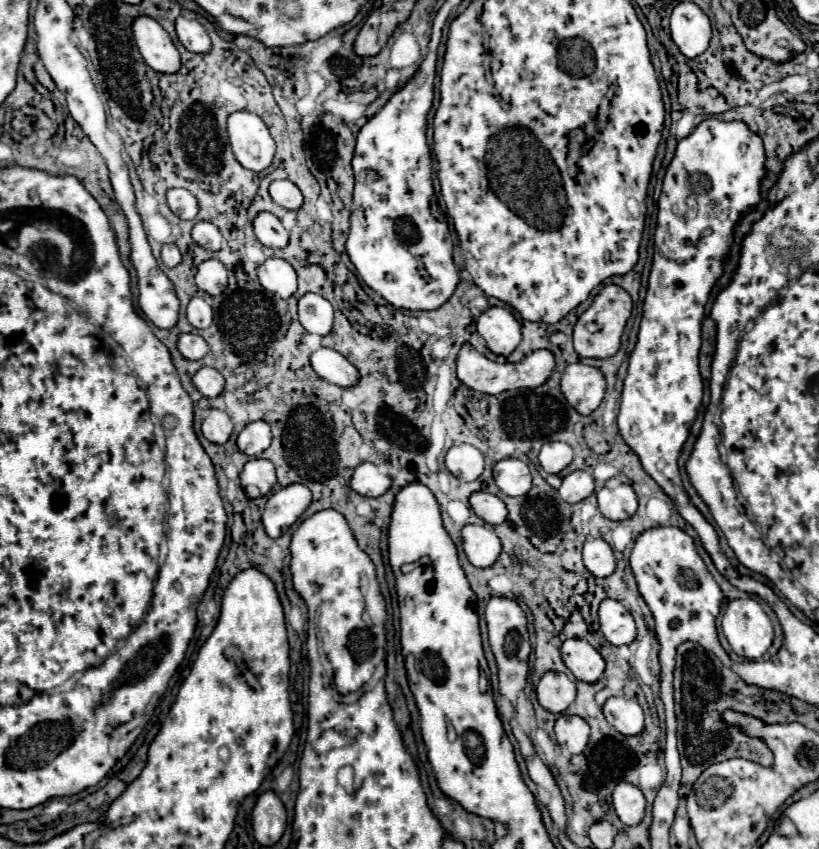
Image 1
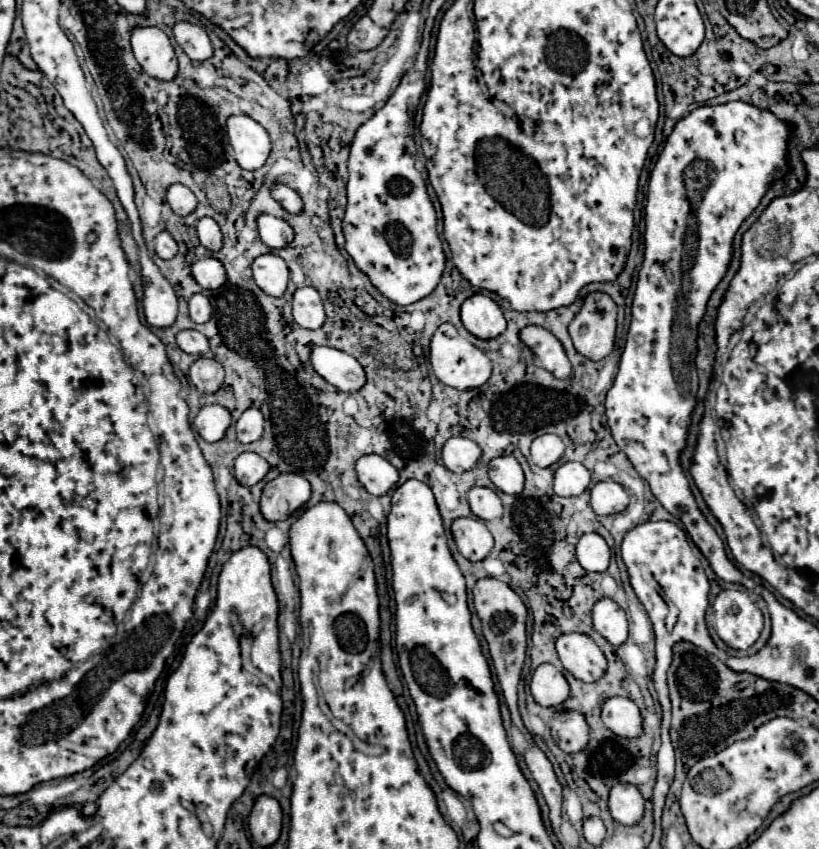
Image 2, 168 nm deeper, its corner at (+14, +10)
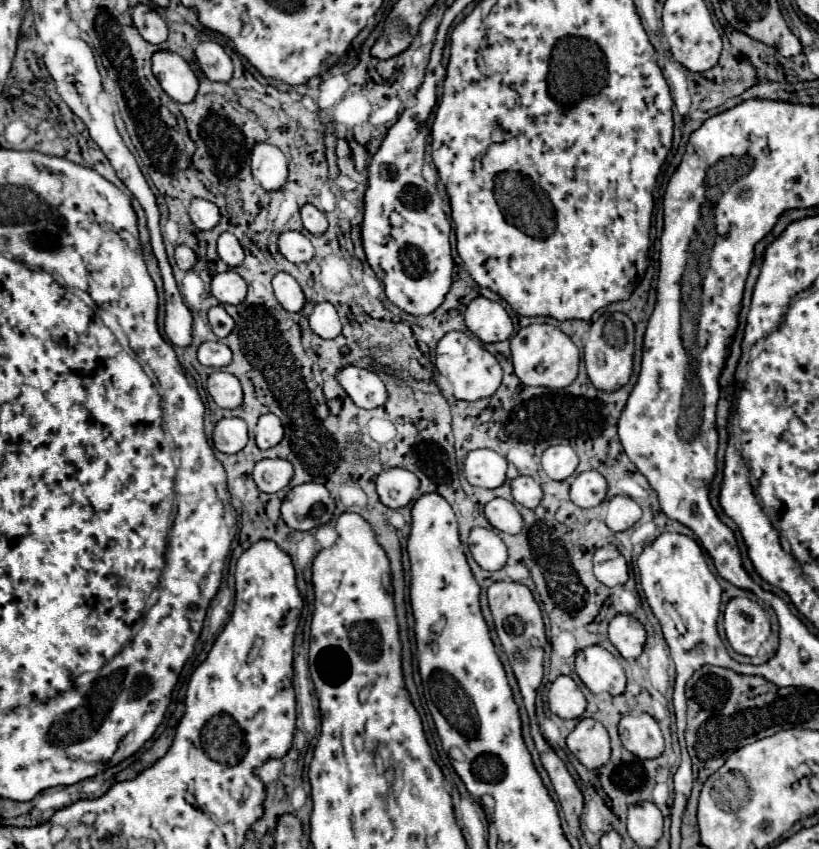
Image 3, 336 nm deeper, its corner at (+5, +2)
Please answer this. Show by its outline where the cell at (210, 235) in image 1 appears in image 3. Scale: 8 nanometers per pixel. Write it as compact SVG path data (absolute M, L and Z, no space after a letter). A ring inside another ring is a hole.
M223 232L217 240L217 254L227 266L239 266L243 262L243 248L237 244L237 238L229 232Z

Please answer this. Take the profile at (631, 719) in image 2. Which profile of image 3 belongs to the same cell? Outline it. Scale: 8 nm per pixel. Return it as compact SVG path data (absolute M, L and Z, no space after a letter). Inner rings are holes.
M627 714L619 720L619 738L637 758L657 758L663 752L663 734L649 714Z

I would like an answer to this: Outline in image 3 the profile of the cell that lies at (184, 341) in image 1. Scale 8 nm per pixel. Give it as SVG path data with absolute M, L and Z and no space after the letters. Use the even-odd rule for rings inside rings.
M203 342L197 348L197 358L203 366L223 368L231 362L231 350L221 342Z

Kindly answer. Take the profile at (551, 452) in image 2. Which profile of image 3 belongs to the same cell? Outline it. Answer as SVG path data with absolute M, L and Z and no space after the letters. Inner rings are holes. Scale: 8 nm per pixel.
M549 446L545 452L543 452L543 458L541 458L541 466L543 466L543 472L553 478L553 480L565 480L569 478L575 468L577 468L577 454L571 446Z

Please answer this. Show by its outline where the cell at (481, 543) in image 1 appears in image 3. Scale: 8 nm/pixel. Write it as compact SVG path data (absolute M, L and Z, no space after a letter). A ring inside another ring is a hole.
M473 528L469 534L469 550L473 560L483 570L499 570L505 566L507 560L507 548L503 540L487 528Z

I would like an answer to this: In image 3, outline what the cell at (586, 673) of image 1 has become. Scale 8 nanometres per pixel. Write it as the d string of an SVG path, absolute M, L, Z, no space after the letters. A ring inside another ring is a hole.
M587 646L575 656L575 672L593 692L617 696L625 690L625 672L619 660L601 646Z

